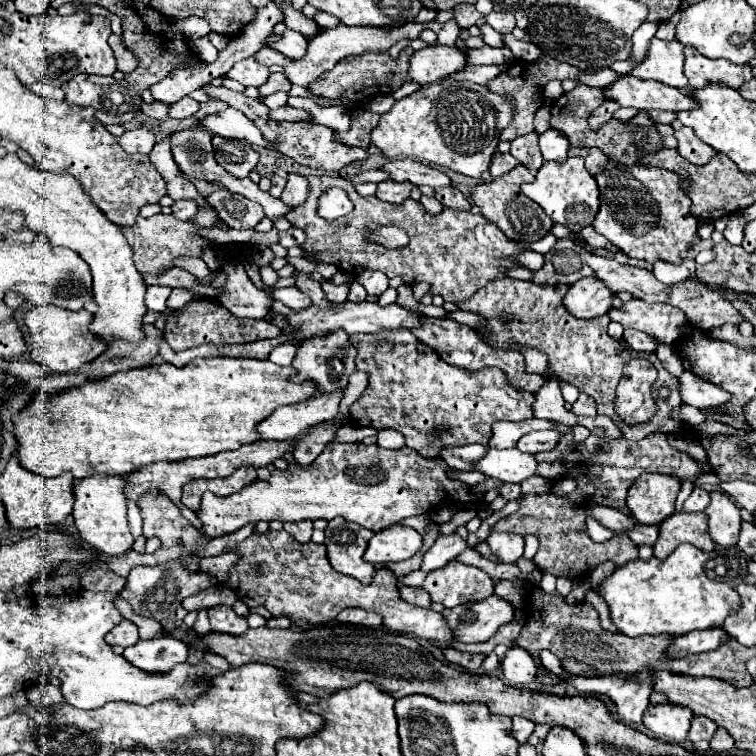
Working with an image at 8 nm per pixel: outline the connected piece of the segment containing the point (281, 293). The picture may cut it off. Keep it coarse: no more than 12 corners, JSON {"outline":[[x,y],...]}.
{"outline":[[267,286],[289,308],[311,304],[297,286],[277,289]]}

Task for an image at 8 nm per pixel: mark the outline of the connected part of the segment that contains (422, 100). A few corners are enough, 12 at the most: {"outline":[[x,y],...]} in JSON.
{"outline":[[445,78],[397,100],[371,142],[481,178],[513,116]]}

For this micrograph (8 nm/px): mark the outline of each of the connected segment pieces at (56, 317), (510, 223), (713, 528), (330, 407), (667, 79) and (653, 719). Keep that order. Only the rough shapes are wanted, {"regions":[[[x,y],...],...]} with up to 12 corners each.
{"regions":[[[59,306],[23,314],[29,358],[79,370],[109,348],[89,332],[93,314]],[[517,166],[479,184],[471,200],[507,238],[535,242],[553,220],[521,186]],[[711,492],[709,534],[735,546],[739,508],[723,492]],[[343,390],[277,408],[259,440],[295,440],[335,418]],[[653,36],[631,74],[687,88],[683,46]],[[649,704],[643,724],[667,742],[685,742],[693,712]]]}

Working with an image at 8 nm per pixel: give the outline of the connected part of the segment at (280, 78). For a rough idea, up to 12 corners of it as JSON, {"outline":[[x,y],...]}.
{"outline":[[269,74],[259,86],[259,96],[289,92],[291,82],[285,74]]}

